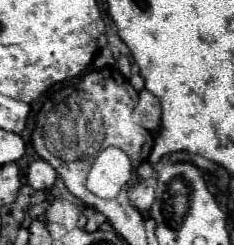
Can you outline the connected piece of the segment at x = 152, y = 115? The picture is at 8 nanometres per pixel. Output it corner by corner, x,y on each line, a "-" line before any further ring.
142,90
138,94
138,102
136,102
134,112
136,112
140,124
148,132
152,132
152,134
158,132
158,128
160,128
160,100
152,92

